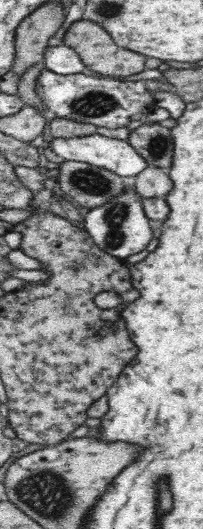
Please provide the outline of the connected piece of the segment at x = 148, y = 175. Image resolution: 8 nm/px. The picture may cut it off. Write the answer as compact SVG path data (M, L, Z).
M145 168L129 182L141 198L165 198L173 189L173 180L163 168Z

